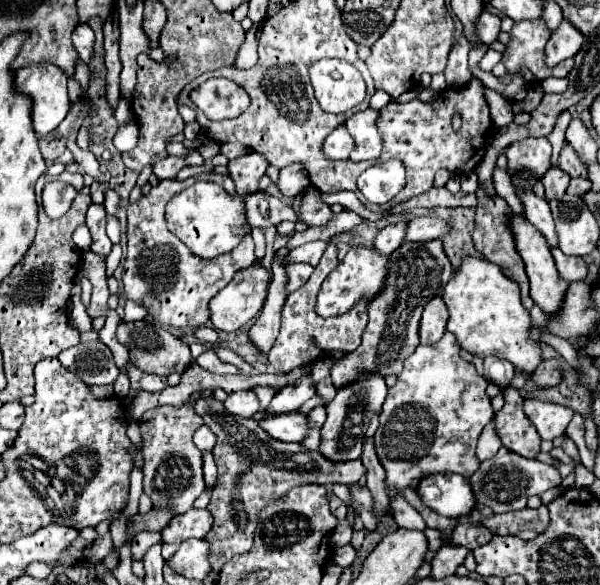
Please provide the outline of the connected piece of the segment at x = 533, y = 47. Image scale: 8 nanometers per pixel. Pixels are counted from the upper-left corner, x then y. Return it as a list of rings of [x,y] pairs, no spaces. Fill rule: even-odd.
[[[542,19],[538,21],[520,21],[510,31],[512,39],[508,43],[508,53],[502,57],[510,73],[518,73],[520,65],[526,65],[540,81],[546,77],[566,77],[574,65],[574,59],[568,59],[554,69],[544,65],[544,45],[550,39],[550,31]]]

